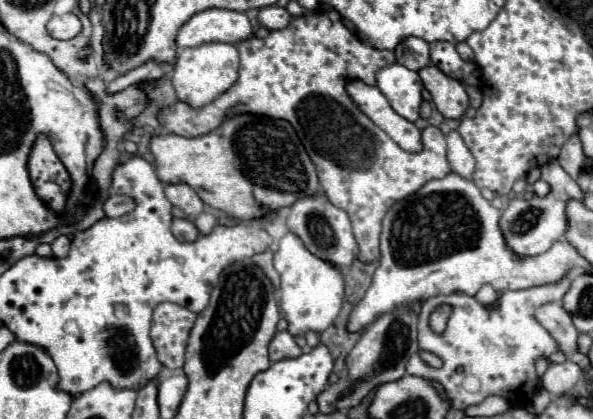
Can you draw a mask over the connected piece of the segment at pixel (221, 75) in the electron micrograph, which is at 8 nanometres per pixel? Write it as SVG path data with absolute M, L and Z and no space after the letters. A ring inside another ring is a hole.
M208 42L196 48L184 48L178 54L172 82L178 100L184 100L186 104L192 106L200 106L200 104L210 104L216 96L220 96L220 92L226 92L236 82L236 72L238 72L236 46L226 42Z

